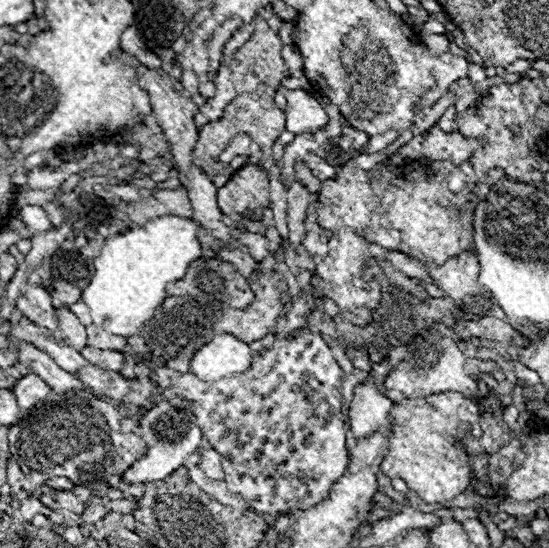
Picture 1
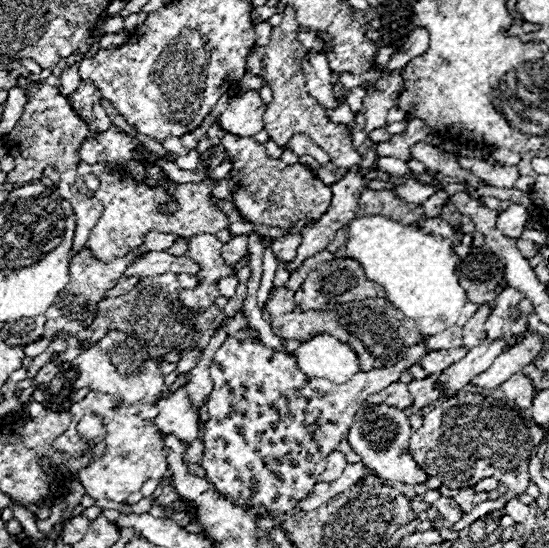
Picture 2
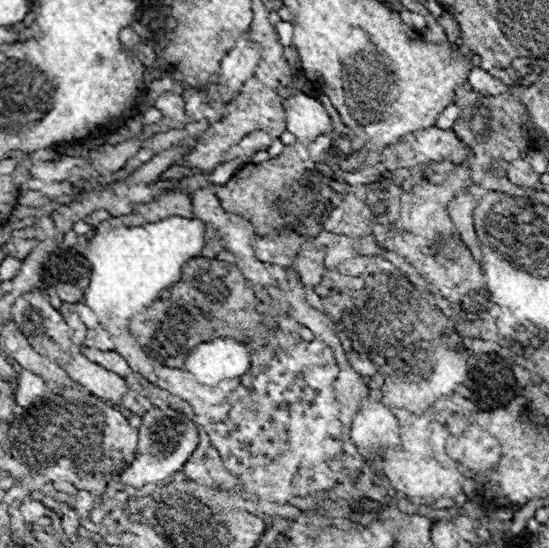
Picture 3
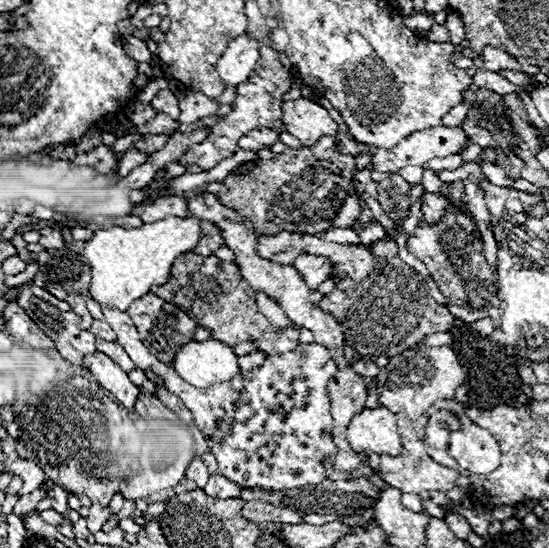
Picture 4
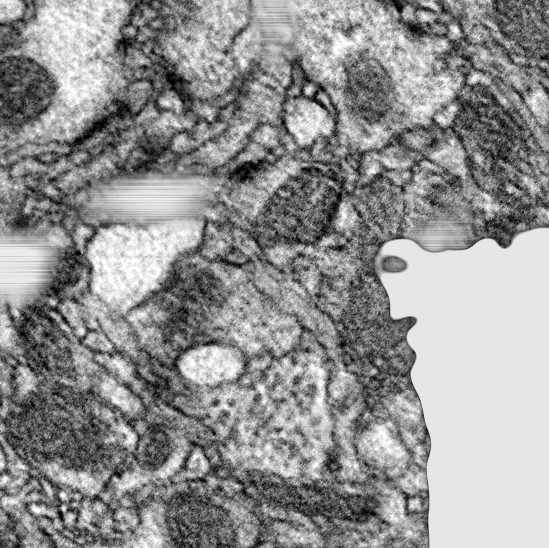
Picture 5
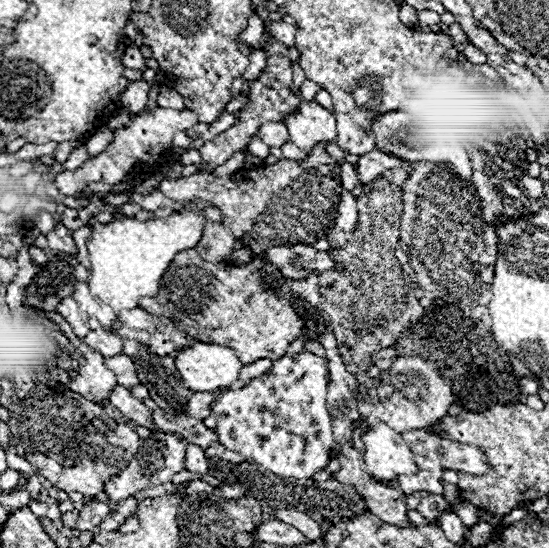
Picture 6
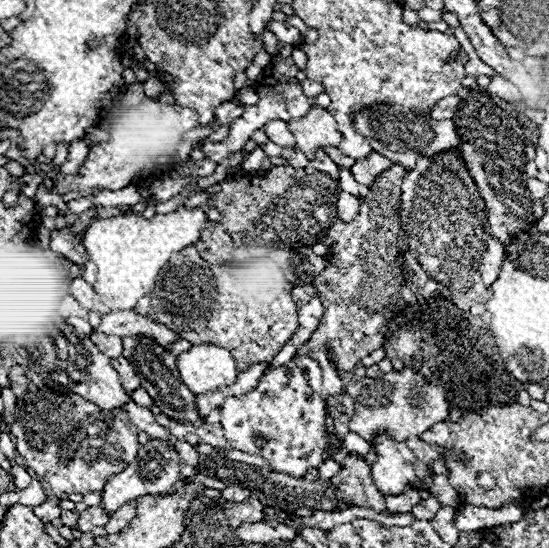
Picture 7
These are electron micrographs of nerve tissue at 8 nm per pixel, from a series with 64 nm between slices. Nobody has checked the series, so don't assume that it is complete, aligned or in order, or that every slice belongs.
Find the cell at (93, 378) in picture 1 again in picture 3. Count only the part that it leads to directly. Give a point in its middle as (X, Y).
(136, 401)

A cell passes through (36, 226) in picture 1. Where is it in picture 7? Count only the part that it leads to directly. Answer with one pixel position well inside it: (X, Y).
(62, 241)

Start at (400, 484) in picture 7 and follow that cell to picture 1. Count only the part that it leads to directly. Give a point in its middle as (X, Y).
(369, 410)

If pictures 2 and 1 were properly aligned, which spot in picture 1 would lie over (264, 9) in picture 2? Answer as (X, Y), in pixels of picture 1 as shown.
(284, 9)

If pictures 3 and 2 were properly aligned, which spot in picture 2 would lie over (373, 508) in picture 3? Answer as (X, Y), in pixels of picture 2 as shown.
(175, 508)

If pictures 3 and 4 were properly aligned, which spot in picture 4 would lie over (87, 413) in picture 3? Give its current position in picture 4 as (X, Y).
(96, 408)

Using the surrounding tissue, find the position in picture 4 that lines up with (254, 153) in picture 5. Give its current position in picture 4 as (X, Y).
(253, 152)

